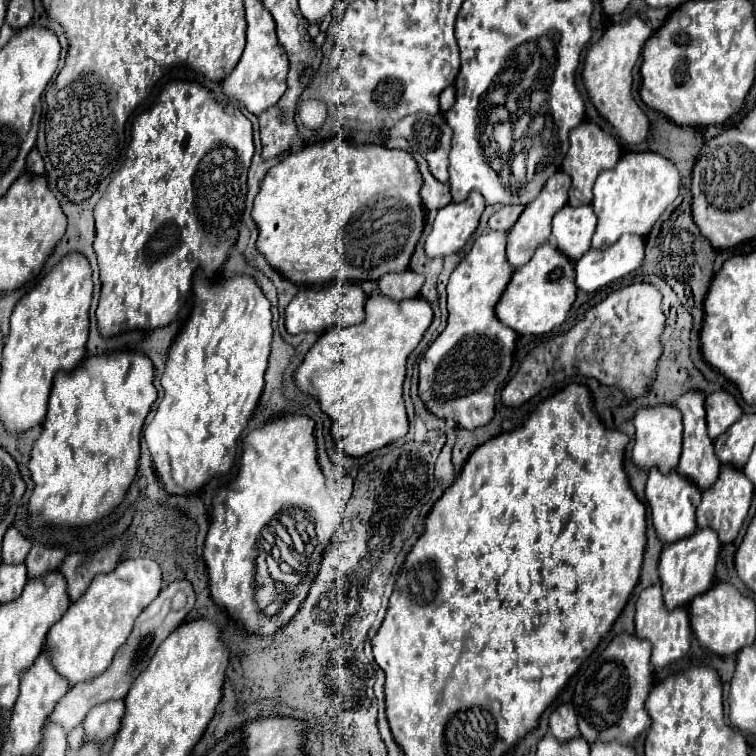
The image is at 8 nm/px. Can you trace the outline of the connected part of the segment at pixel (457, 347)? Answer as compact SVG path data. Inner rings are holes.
M486 231L480 235L470 253L460 261L460 265L452 271L448 281L448 325L438 335L438 339L428 347L420 361L420 387L418 393L426 407L442 417L452 419L460 427L474 431L480 425L486 425L494 417L494 399L500 385L504 385L510 365L512 365L512 353L516 343L516 333L500 323L496 317L496 303L500 301L502 293L506 291L506 285L512 279L512 267L506 259L506 241L508 235L504 231Z

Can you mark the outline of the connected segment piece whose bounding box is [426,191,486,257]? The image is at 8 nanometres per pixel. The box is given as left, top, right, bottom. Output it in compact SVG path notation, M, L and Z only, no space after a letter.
M472 191L462 203L450 203L440 209L434 219L432 233L426 239L426 255L444 257L458 253L476 231L484 207L484 197Z

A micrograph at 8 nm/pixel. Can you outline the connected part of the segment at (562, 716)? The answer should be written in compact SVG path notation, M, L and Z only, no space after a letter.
M572 703L560 705L552 715L550 715L550 733L562 743L572 737L578 737L578 723L576 723L576 713Z

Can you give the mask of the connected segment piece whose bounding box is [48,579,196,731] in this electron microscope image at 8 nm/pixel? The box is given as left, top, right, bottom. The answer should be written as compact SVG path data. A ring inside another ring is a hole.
M178 579L178 581L172 581L166 589L160 591L160 595L156 597L156 601L150 603L150 607L140 613L140 617L136 619L134 623L134 629L128 637L128 641L120 647L120 651L116 653L112 665L108 667L108 671L96 675L96 679L90 679L90 681L84 681L80 685L74 685L62 699L60 703L56 705L54 713L48 717L50 721L54 723L60 723L66 731L72 731L78 723L84 721L86 713L94 707L94 705L100 705L104 701L110 701L110 699L124 699L130 691L130 685L132 681L148 667L152 655L156 653L158 645L166 639L166 635L170 631L174 631L184 619L186 615L190 613L190 609L194 607L194 601L196 601L196 595L194 595L194 589L190 585L190 581L186 579Z

